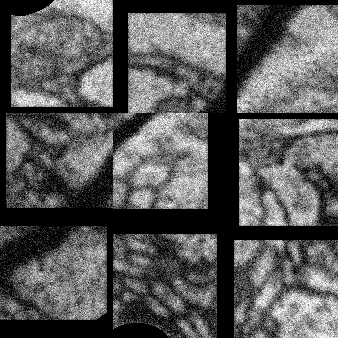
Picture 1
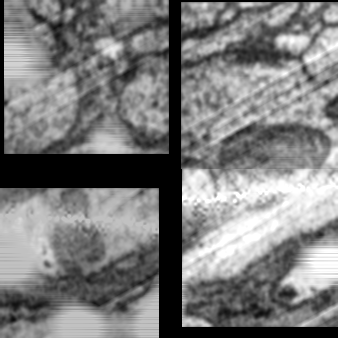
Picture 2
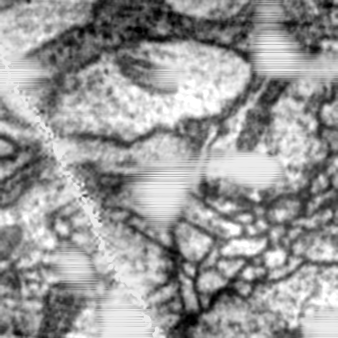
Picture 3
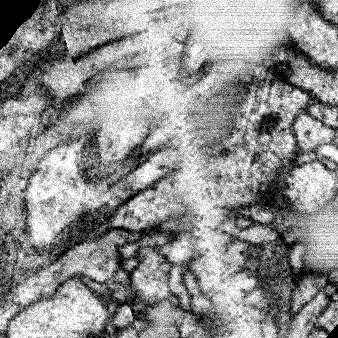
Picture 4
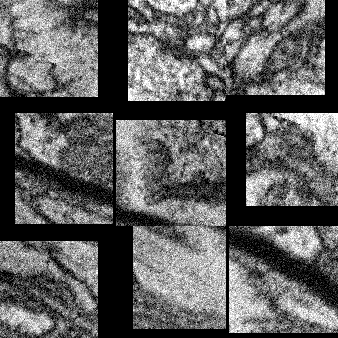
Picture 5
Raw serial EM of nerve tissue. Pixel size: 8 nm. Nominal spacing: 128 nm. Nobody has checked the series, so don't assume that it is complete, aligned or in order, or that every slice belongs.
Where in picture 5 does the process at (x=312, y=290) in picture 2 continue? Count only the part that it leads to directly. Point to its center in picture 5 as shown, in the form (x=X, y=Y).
(x=18, y=316)

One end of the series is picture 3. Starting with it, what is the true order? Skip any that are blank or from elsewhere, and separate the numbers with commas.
3, 1, 4, 5, 2

